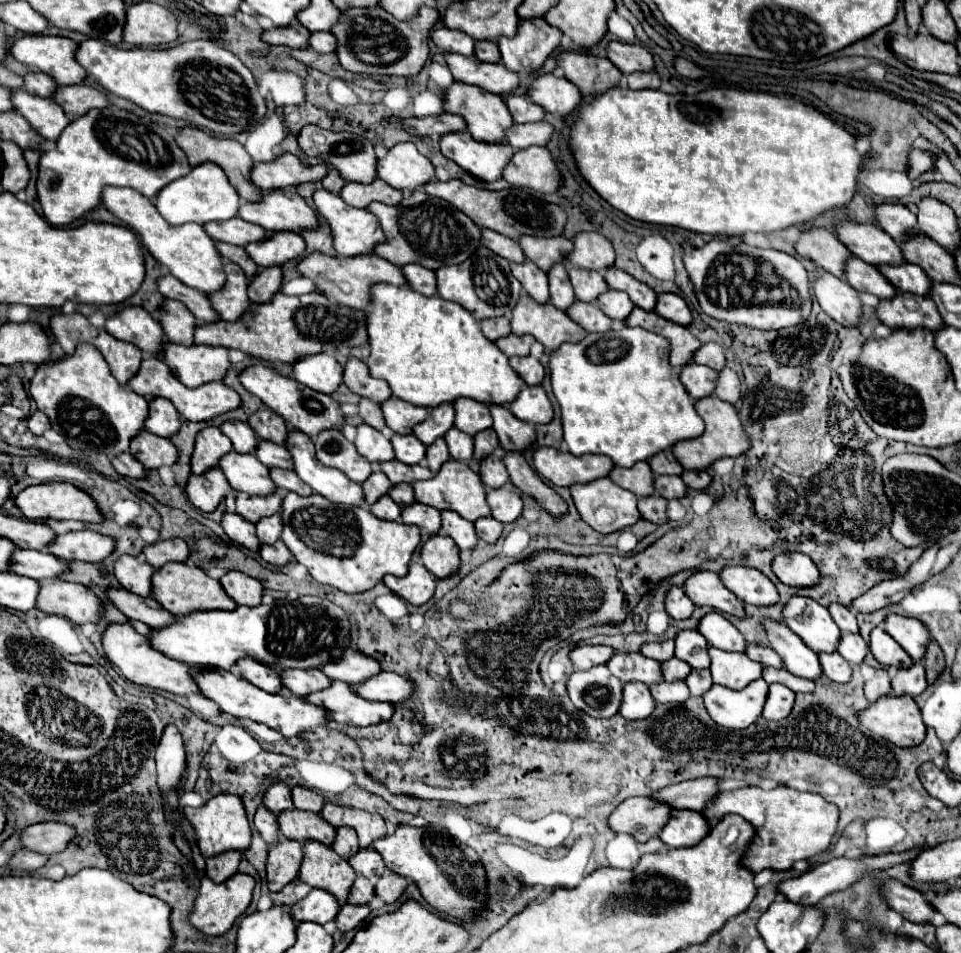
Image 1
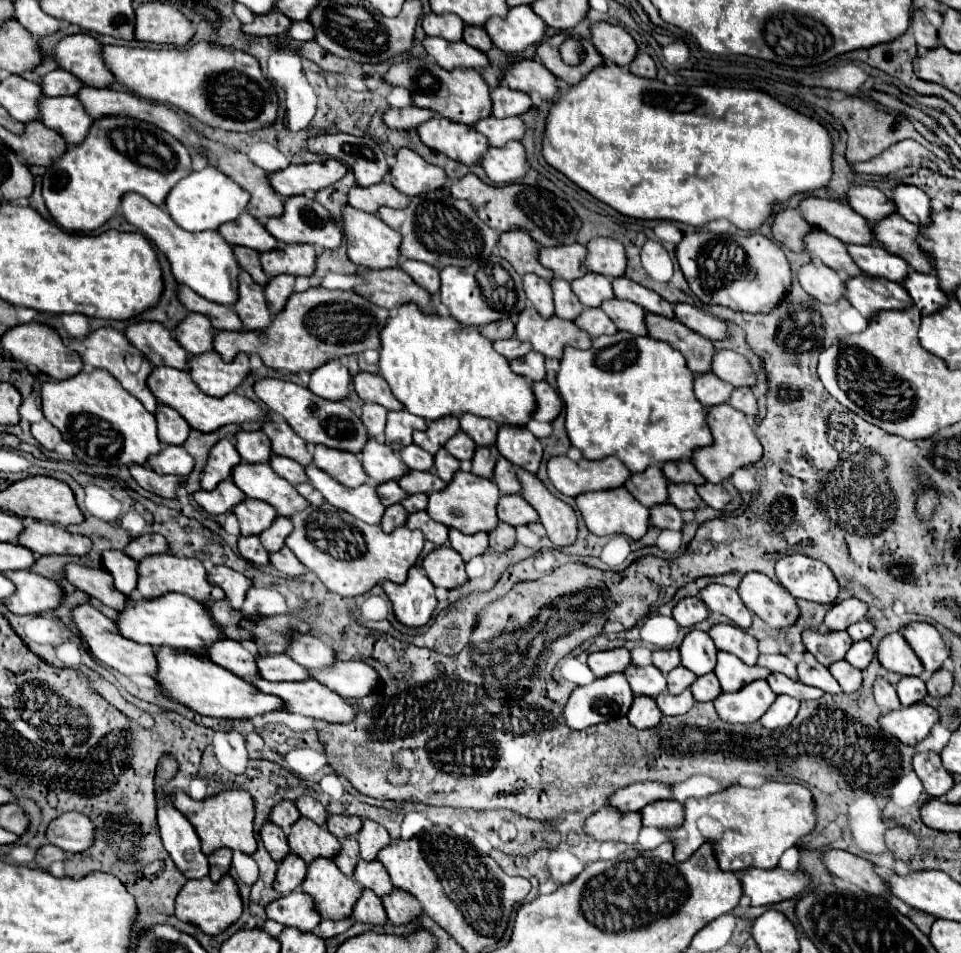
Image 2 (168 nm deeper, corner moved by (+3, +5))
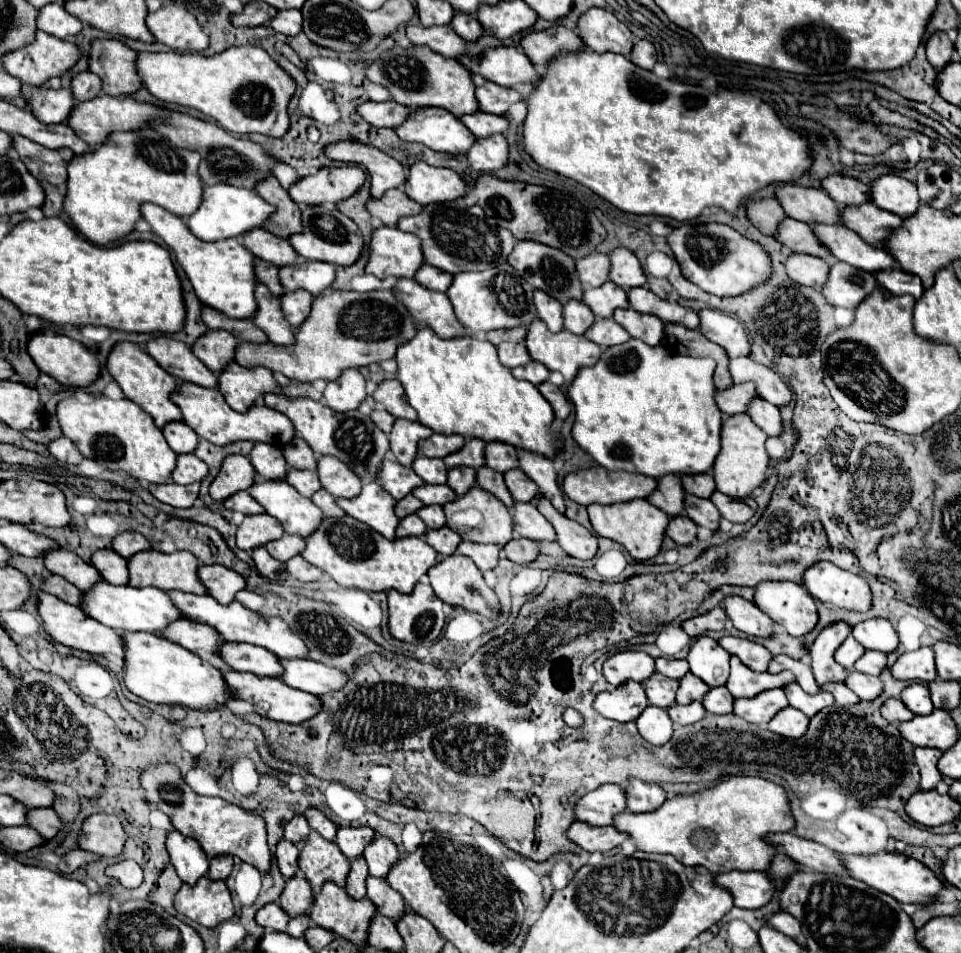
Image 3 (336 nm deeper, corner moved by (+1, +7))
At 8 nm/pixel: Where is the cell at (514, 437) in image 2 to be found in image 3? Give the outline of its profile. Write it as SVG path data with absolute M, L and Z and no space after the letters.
M518 450L518 458L520 458L520 470L538 484L542 496L548 498L558 512L566 512L564 496L562 496L562 490L558 486L552 460L524 452L524 450Z

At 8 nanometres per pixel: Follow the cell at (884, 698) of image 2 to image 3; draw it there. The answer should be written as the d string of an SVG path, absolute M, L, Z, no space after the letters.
M890 698L888 702L884 702L882 706L882 716L890 722L890 724L900 724L906 720L912 720L914 714L902 704L902 700L898 698Z

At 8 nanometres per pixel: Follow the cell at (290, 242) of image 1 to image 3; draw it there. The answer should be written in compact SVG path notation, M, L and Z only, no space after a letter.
M300 262L280 268L280 282L288 292L308 290L312 296L320 296L336 280L336 268L324 262Z

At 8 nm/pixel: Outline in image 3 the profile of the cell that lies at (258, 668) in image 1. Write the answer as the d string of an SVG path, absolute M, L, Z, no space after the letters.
M178 618L174 624L170 624L170 628L166 628L166 632L162 636L168 638L170 642L184 646L190 652L208 650L210 654L216 654L218 646L222 644L222 640L214 628L210 628L206 624L198 624L188 618Z

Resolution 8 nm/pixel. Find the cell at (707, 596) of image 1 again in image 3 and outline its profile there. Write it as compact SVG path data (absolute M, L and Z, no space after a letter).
M728 596L722 602L722 608L726 610L734 628L738 628L740 632L744 632L748 636L756 636L756 638L774 636L772 620L762 610L758 610L756 604L748 602L740 596Z

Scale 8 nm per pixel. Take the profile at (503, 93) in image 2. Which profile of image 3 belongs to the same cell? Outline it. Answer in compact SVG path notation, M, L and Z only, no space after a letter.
M484 82L482 86L476 88L476 100L482 112L488 114L506 114L510 104L522 100L522 96L506 86L494 84L494 82Z

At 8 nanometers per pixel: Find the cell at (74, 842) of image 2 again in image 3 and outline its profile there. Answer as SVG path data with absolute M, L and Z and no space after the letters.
M94 814L82 826L80 848L88 852L116 858L122 854L124 844L126 844L126 832L120 820L112 814Z

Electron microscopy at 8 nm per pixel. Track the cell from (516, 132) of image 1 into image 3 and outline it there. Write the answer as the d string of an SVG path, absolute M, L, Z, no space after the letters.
M486 112L466 114L460 120L476 138L504 134L508 130L508 120L504 116L494 116L494 114L486 114Z

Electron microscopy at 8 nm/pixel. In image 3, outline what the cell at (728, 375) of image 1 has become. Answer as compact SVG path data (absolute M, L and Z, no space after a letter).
M758 398L750 402L748 408L748 416L752 418L752 422L756 426L760 426L768 436L780 436L782 434L782 416L780 410L776 406L772 406L770 402Z

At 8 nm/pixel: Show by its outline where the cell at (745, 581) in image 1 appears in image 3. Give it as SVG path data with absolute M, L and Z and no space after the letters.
M762 582L756 586L754 602L792 636L804 636L818 624L814 598L794 582Z

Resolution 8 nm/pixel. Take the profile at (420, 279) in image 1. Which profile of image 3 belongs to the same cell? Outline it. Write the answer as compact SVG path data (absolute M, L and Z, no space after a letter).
M424 264L418 274L416 274L416 282L430 288L430 290L438 290L438 292L446 292L452 284L452 274L448 272L440 272L438 268L430 266L430 264Z

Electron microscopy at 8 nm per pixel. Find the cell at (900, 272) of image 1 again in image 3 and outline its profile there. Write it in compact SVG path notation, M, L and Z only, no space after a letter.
M810 224L818 242L830 250L830 254L854 268L866 272L878 272L884 268L894 268L896 260L884 250L872 244L866 244L856 232L850 232L846 226L832 224Z

